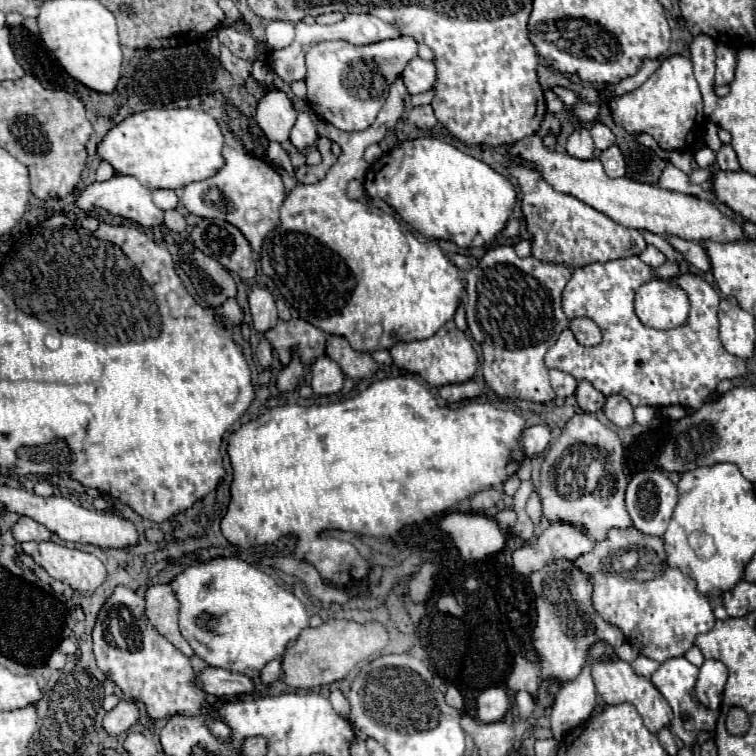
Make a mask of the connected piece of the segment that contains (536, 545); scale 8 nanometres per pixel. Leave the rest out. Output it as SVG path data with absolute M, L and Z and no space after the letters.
M551 523L541 533L513 551L513 567L521 575L531 575L551 561L577 559L593 547L593 541L575 525Z

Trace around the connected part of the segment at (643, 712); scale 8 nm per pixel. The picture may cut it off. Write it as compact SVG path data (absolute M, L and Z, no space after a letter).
M595 643L595 647L591 647L587 659L589 659L589 665L591 665L591 675L593 675L597 693L603 697L605 703L619 705L623 701L627 701L627 703L635 705L635 709L639 711L639 715L645 721L645 727L651 733L657 733L659 729L663 729L663 727L667 727L671 723L671 717L673 717L671 707L663 699L663 695L657 691L657 687L651 683L651 679L635 675L631 663L619 659L615 655L615 649L609 643Z

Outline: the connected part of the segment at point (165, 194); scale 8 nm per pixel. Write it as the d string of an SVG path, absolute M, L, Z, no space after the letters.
M159 189L153 193L153 203L163 209L163 211L169 211L169 209L175 209L179 205L179 199L175 195L175 191L167 191L167 189Z

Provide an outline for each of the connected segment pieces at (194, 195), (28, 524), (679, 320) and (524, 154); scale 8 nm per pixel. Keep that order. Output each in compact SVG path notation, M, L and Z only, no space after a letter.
M223 147L225 165L209 179L189 183L183 189L181 203L197 217L225 219L235 225L251 243L253 251L261 251L263 237L279 225L279 207L285 199L285 187L279 173L265 161L249 155L247 151Z
M21 517L17 521L17 525L13 527L13 537L19 543L25 543L25 541L47 541L49 539L49 531L41 523L37 523L37 521L29 519L29 517Z
M649 281L637 291L635 309L645 325L673 329L687 321L689 299L683 289L675 289L665 281Z
M537 133L517 141L511 153L531 163L537 171L541 171L545 181L551 183L557 191L569 193L581 199L583 203L605 213L607 217L611 217L615 223L623 227L645 229L657 235L675 235L685 241L699 241L699 243L701 241L729 243L729 241L743 237L743 221L739 217L733 219L733 217L723 215L711 201L699 199L695 195L679 193L679 191L667 191L667 189L661 189L649 183L639 183L627 177L611 179L605 175L601 161L597 157L583 161L567 153L549 151Z

